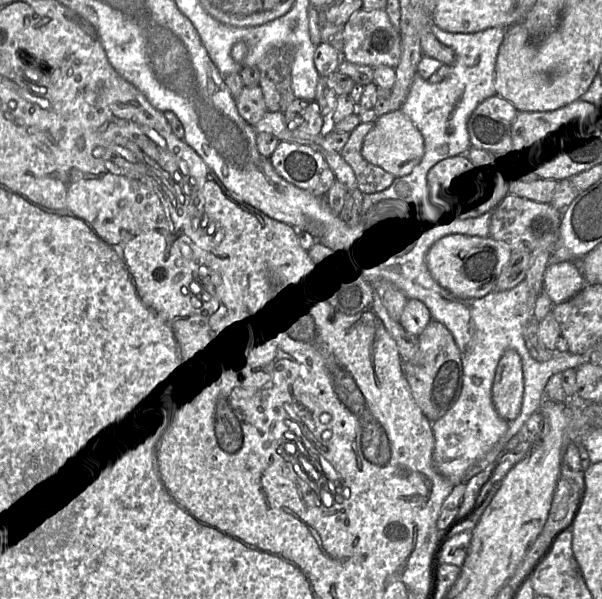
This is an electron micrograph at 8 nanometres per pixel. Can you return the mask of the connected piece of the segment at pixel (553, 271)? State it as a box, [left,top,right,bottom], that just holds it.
[542,261,586,303]

